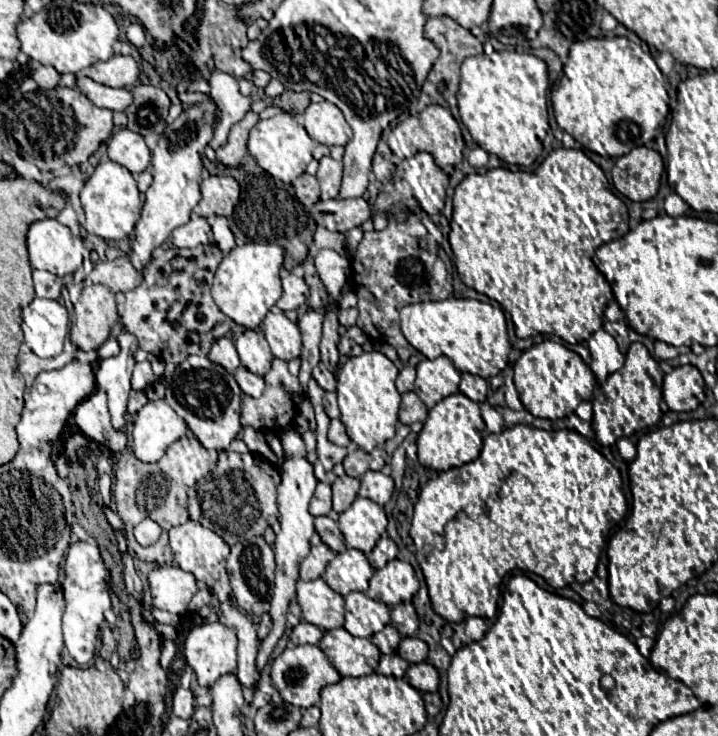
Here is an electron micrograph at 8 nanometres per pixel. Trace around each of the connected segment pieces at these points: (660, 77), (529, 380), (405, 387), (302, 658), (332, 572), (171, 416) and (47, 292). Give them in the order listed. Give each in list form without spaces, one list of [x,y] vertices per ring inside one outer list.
[[[588,38],[572,44],[570,60],[564,64],[562,78],[552,90],[552,110],[558,126],[578,144],[604,158],[620,158],[632,148],[644,146],[662,134],[670,108],[666,98],[667,79],[655,60],[628,38]]]
[[[546,339],[524,350],[514,364],[514,386],[520,394],[524,408],[538,418],[556,420],[575,412],[580,402],[590,402],[598,386],[592,370],[582,362],[582,358],[564,348],[554,340]]]
[[[404,366],[396,379],[398,392],[410,392],[410,390],[414,390],[414,380],[416,380],[416,370],[412,366]]]
[[[294,646],[294,648],[286,648],[274,662],[270,668],[270,678],[272,678],[272,686],[278,690],[278,694],[282,696],[284,702],[296,706],[296,708],[310,708],[316,706],[320,702],[320,690],[328,684],[336,684],[342,676],[338,674],[338,670],[328,662],[328,658],[324,656],[324,652],[318,646]]]
[[[346,550],[334,556],[322,578],[334,592],[346,596],[350,592],[366,592],[372,572],[374,570],[366,560],[364,552]]]
[[[164,400],[148,402],[136,414],[132,426],[132,452],[138,460],[154,464],[164,456],[166,448],[184,434],[184,420]]]
[[[34,270],[34,290],[38,298],[48,298],[48,300],[58,300],[60,292],[62,292],[62,278],[50,274],[50,272],[42,272],[42,270]]]

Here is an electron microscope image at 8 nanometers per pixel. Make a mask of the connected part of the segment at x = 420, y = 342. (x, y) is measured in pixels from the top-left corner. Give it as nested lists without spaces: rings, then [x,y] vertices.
[[[446,298],[442,302],[408,304],[400,310],[400,326],[404,338],[426,358],[448,356],[460,372],[494,378],[508,366],[510,340],[506,332],[506,318],[500,308],[468,298]]]

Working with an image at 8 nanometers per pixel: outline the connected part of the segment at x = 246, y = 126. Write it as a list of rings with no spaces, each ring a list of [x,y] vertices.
[[[248,112],[248,114],[244,116],[244,120],[240,120],[238,124],[232,126],[232,130],[230,130],[230,134],[228,134],[228,142],[216,150],[216,158],[218,158],[224,166],[228,166],[228,168],[240,166],[242,158],[248,154],[248,150],[246,150],[248,132],[250,132],[250,128],[252,128],[256,122],[258,122],[258,114]]]

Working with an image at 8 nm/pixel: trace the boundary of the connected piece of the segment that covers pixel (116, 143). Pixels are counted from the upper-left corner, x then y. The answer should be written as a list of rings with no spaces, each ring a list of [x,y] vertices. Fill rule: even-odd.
[[[122,128],[114,132],[106,144],[110,160],[124,166],[132,174],[140,174],[150,166],[150,150],[140,134]]]

